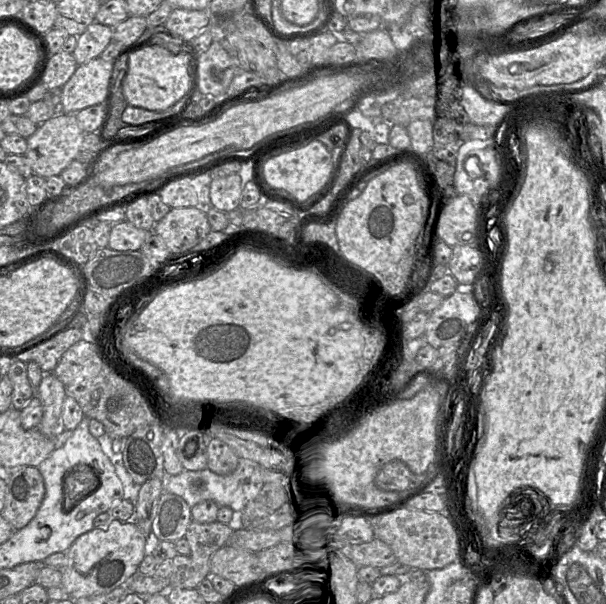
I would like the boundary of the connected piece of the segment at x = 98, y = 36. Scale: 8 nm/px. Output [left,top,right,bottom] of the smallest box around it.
[72,22,112,65]

